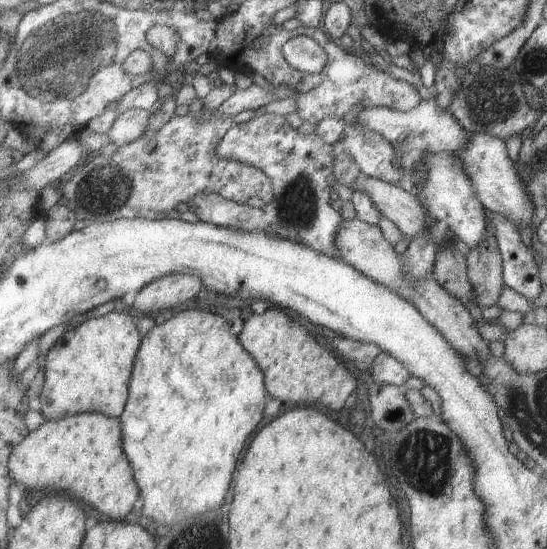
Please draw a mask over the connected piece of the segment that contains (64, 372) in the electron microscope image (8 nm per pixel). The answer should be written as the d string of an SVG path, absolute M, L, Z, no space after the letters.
M114 311L67 331L46 353L46 382L40 395L45 420L61 420L86 412L121 418L143 339L131 315Z

